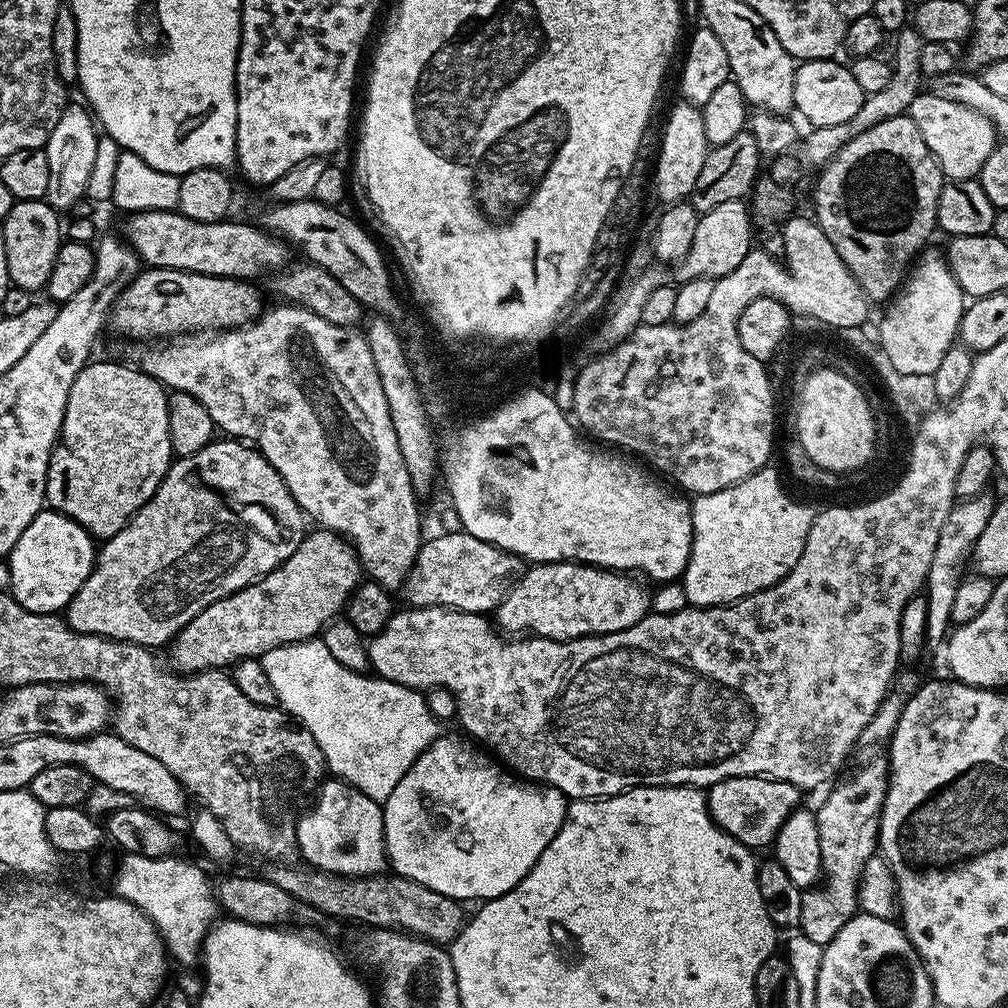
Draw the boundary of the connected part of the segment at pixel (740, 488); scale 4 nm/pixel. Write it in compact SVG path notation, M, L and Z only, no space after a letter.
M769 466L760 472L750 474L742 482L714 494L696 496L692 505L692 549L688 564L684 568L682 583L686 590L689 605L698 608L731 606L737 600L746 598L755 592L774 586L802 558L806 538L814 519L813 509L791 500L780 485L780 476Z

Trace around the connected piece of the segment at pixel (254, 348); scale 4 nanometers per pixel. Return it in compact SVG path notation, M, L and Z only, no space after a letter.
M280 306L284 308L272 308L265 311L263 314L256 317L255 320L252 321L251 324L246 324L243 326L237 326L235 328L229 328L227 330L201 330L199 332L190 332L187 334L181 334L178 336L174 336L168 339L165 339L163 342L153 343L151 346L153 348L148 348L144 353L140 356L140 361L138 361L138 367L141 372L146 373L147 376L153 376L159 384L163 384L165 389L171 390L172 392L185 392L186 394L190 394L194 398L198 398L198 402L202 402L202 406L206 406L206 410L210 414L210 418L212 419L213 425L217 429L220 428L221 433L227 434L232 438L247 438L249 441L252 441L255 444L255 447L262 453L263 456L268 459L270 462L270 466L274 466L274 470L278 470L278 474L281 478L286 482L286 486L290 490L290 494L295 498L298 502L298 506L301 510L303 510L305 517L317 520L319 527L321 529L327 530L329 532L336 532L339 536L344 537L345 540L348 541L349 544L352 545L353 548L356 549L356 557L360 559L360 567L363 569L365 573L368 572L370 575L371 583L380 584L383 588L389 590L400 590L403 589L404 583L408 581L408 575L410 574L410 570L414 566L414 562L418 558L418 554L420 553L420 545L422 543L421 534L420 534L420 524L422 519L422 512L420 512L420 508L416 503L418 503L418 497L414 489L411 488L410 476L407 473L406 465L402 460L402 453L398 448L398 439L395 438L394 432L394 424L391 422L390 418L390 409L386 404L386 397L382 390L381 379L378 376L377 367L374 366L373 355L370 354L370 346L367 345L365 337L361 335L358 331L353 330L352 328L343 328L342 326L338 326L334 322L326 322L326 318L322 318L318 314L314 314L310 310L306 310L305 308L301 308L299 306Z

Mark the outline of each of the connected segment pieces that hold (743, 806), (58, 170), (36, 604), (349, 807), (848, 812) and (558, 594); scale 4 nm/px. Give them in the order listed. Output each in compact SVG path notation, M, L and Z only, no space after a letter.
M731 776L711 785L706 792L708 812L726 834L747 848L759 850L775 841L782 822L801 803L801 789L785 780L769 780L767 776Z
M69 103L62 118L58 118L58 126L54 126L54 134L50 134L44 147L49 159L50 181L45 200L59 212L69 211L74 202L85 195L87 180L96 159L100 137L98 124L91 111L83 103L80 104Z
M41 510L22 530L22 538L6 557L10 566L12 597L31 612L55 612L67 609L78 594L82 582L90 578L96 564L97 541L76 520L55 510Z
M328 778L321 783L311 804L312 809L308 813L305 811L296 821L296 847L299 855L304 855L301 856L303 863L332 872L335 876L379 876L385 871L384 809L381 801L362 794L345 780Z
M883 755L865 762L861 768L856 768L824 801L820 808L815 809L816 825L818 826L818 846L822 846L822 883L802 891L802 914L799 931L810 942L818 942L821 946L829 944L838 934L842 926L852 916L857 915L860 902L860 873L866 862L878 852L878 837L880 834L880 815L884 799L888 793L888 761Z
M560 560L557 564L532 564L496 607L494 620L505 633L545 636L551 640L577 640L583 636L626 630L650 612L649 589L644 589L639 582L639 579L623 572L596 568L593 564L573 564L570 560Z

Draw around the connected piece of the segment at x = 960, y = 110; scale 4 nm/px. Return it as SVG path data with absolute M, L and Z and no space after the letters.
M931 90L921 91L914 102L910 102L906 115L918 126L922 142L930 146L930 154L934 154L940 171L948 180L977 179L982 166L986 166L986 158L990 158L998 143L996 128L982 114L970 106L950 102L950 98L936 96Z

